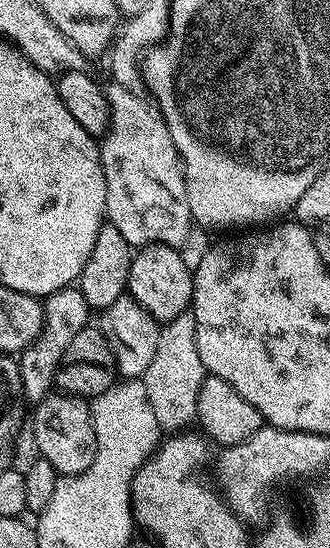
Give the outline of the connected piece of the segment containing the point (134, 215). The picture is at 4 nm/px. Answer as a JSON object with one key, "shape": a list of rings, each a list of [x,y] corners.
{"shape":[[[115,83],[109,86],[104,89],[104,98],[108,101],[108,128],[98,141],[106,179],[107,220],[118,227],[122,239],[133,247],[183,246],[193,232],[194,222],[186,195],[184,164],[180,162],[174,139],[159,109],[147,100],[144,102],[133,90]]]}

